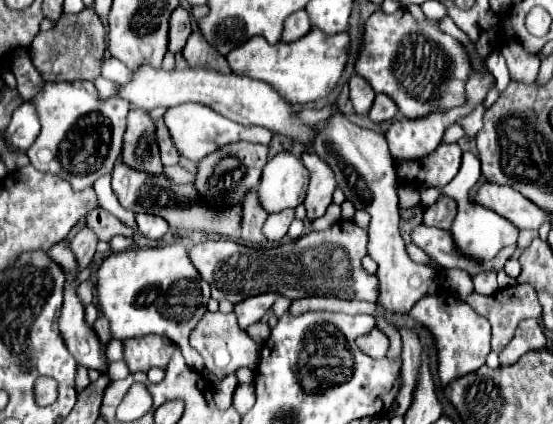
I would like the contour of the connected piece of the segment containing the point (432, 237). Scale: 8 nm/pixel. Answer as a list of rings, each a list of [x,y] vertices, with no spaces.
[[[425,225],[415,227],[413,233],[411,233],[411,239],[413,239],[413,243],[417,247],[425,249],[425,253],[431,255],[443,269],[463,269],[471,277],[483,273],[485,269],[501,271],[503,265],[505,265],[505,261],[515,251],[515,245],[511,245],[511,247],[501,249],[495,259],[491,259],[491,261],[479,261],[479,259],[467,257],[463,251],[459,251],[459,247],[455,245],[455,241],[453,241],[453,237],[451,237],[449,231],[435,229],[435,227],[425,227]]]

